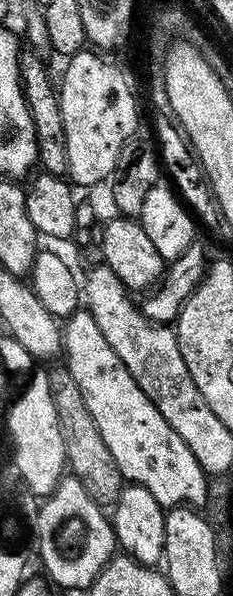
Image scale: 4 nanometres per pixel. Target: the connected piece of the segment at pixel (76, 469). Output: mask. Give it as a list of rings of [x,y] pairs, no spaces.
[[[60,365],[48,367],[49,387],[55,412],[59,416],[59,428],[63,432],[65,441],[68,473],[77,478],[79,484],[83,484],[83,488],[87,488],[91,500],[112,504],[120,496],[123,485],[119,464],[115,464],[115,459],[112,458],[111,451],[107,448],[107,443],[104,442],[103,435],[91,416],[91,411],[87,408],[87,403],[83,401],[83,392],[79,392],[79,384],[75,384],[75,376],[71,376],[68,365]]]

